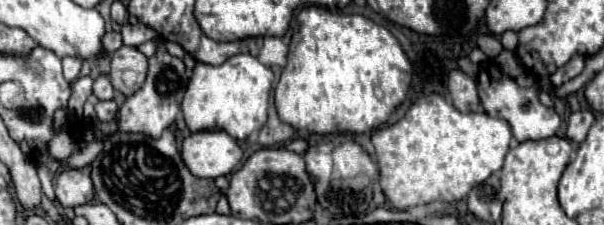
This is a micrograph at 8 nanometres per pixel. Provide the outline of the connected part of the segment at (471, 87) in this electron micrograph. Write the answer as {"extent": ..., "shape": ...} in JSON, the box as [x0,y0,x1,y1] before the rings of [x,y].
{"extent":[449,70,481,112],"shape":[[[451,70],[449,94],[451,94],[451,100],[457,110],[461,110],[461,112],[477,112],[479,110],[481,102],[477,96],[477,84],[461,70]]]}

